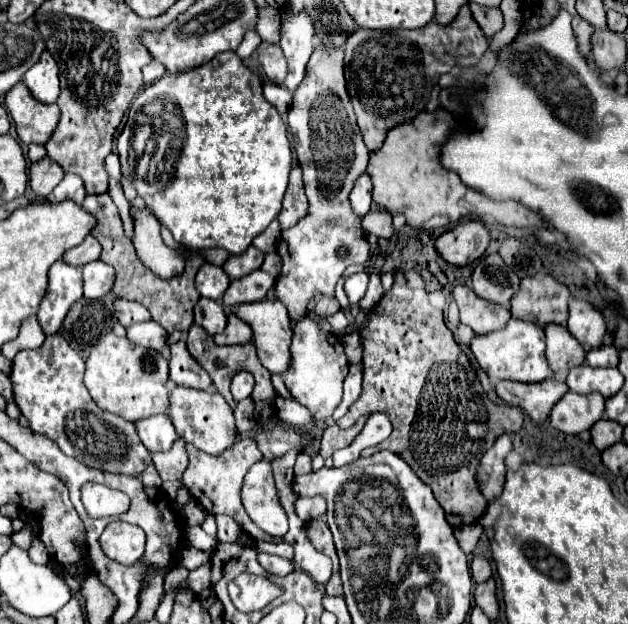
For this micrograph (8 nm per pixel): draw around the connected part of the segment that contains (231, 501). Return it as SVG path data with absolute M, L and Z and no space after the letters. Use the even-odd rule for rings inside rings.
M240 438L232 448L228 448L228 452L224 452L220 456L210 456L206 452L200 452L192 444L186 444L186 448L188 448L190 462L188 462L188 468L186 468L182 480L190 488L190 492L196 496L196 500L210 514L228 514L228 516L232 516L242 526L242 530L248 536L252 536L256 540L270 540L270 536L264 530L260 530L256 524L252 524L250 516L244 512L242 500L240 500L240 486L244 484L244 476L246 476L248 468L256 460L262 460L264 458L262 452L258 450L256 442L252 438Z

